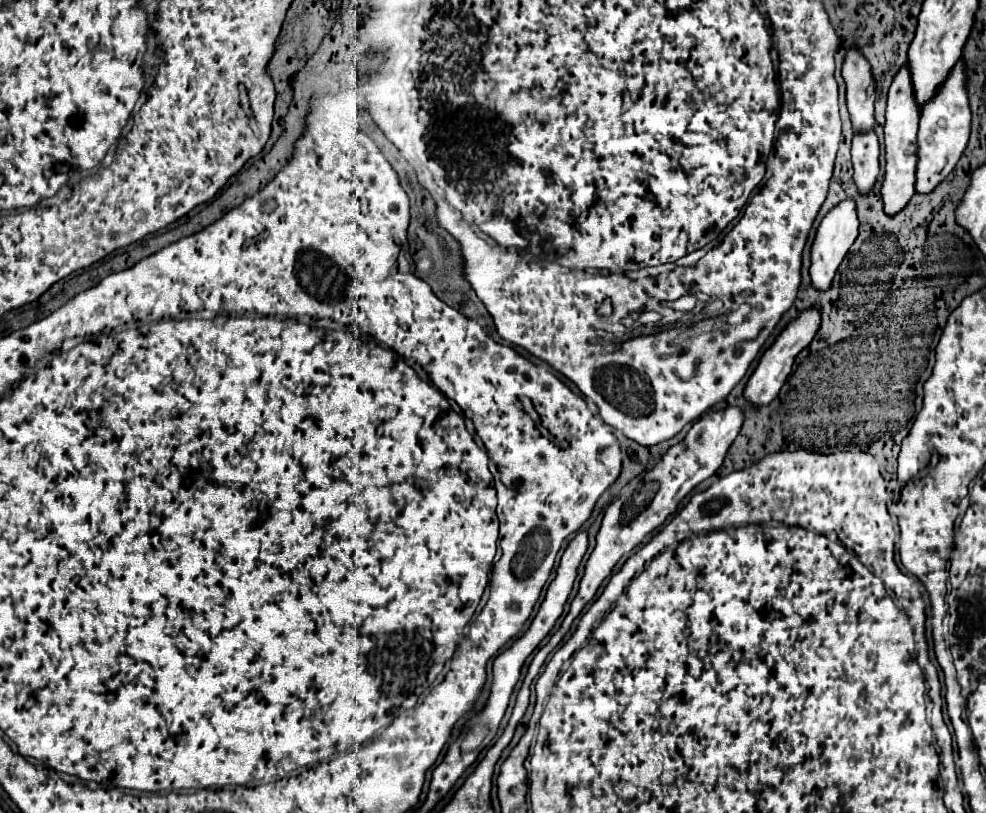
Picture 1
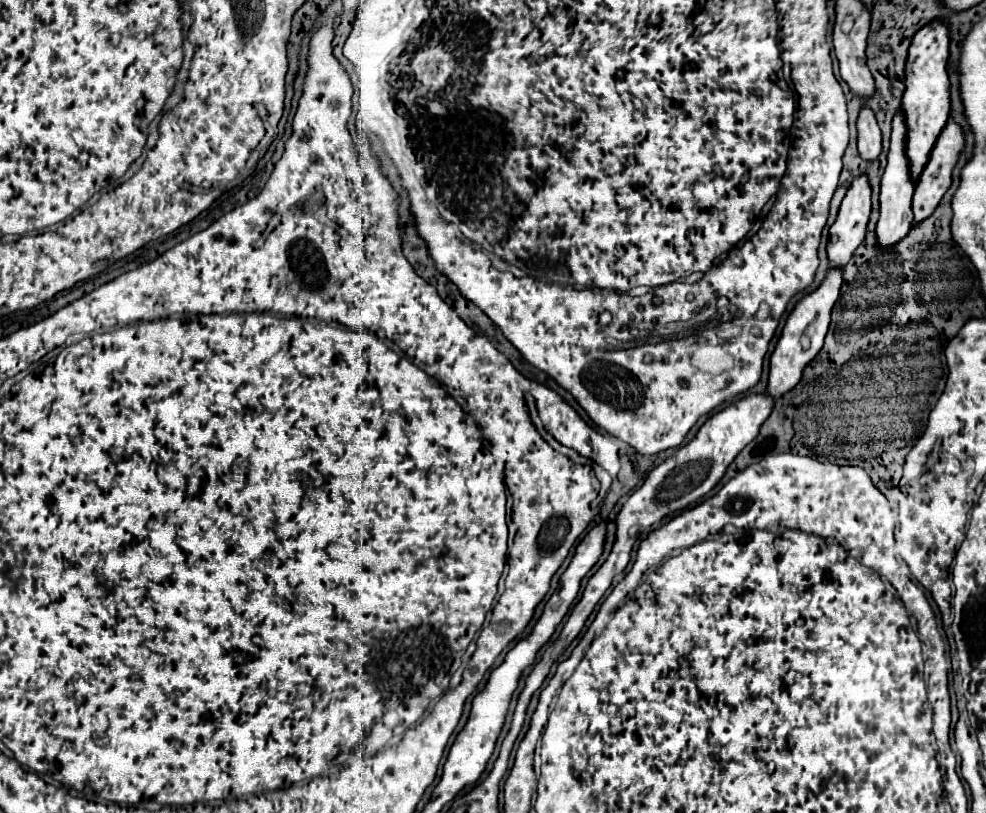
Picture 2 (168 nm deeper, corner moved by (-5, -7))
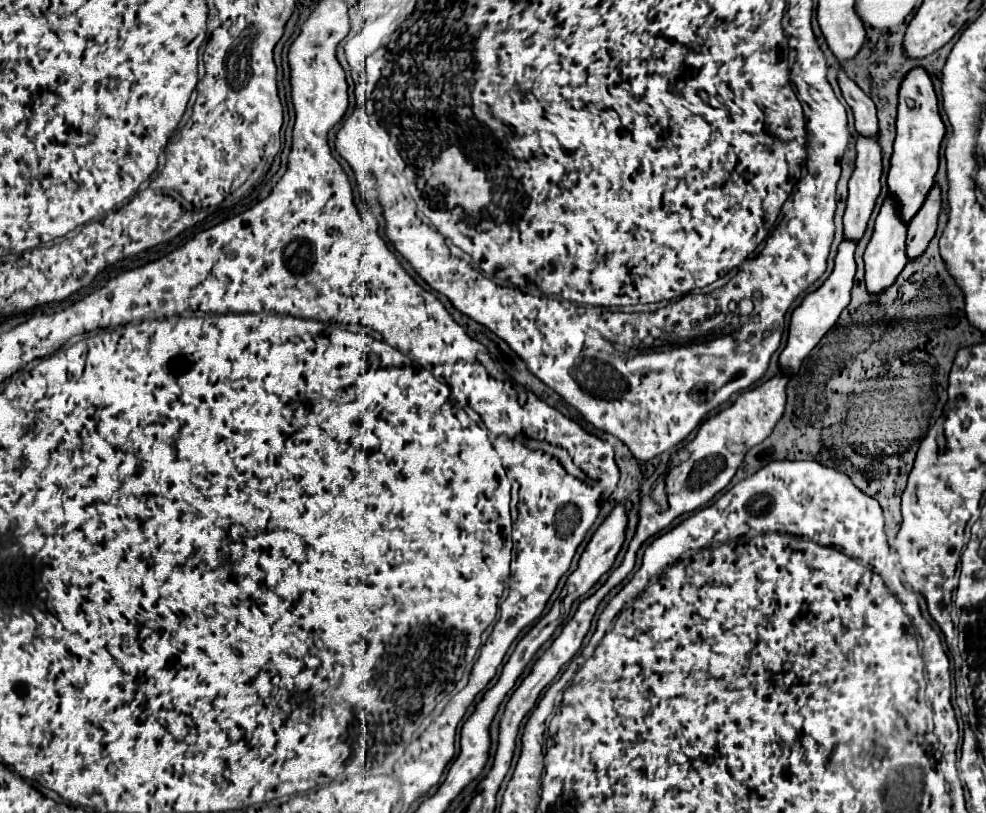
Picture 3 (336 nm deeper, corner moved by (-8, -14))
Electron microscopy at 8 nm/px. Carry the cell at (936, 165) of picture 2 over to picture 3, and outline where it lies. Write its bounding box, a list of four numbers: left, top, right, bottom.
[906,186,940,260]

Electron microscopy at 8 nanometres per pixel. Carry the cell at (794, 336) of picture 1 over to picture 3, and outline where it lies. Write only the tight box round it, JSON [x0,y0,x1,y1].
[780,240,856,372]

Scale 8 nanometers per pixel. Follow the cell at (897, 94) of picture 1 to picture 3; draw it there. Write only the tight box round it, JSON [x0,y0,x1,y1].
[864,198,908,296]

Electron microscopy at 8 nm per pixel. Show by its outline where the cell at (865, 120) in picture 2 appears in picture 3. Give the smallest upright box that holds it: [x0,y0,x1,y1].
[838,70,878,136]

